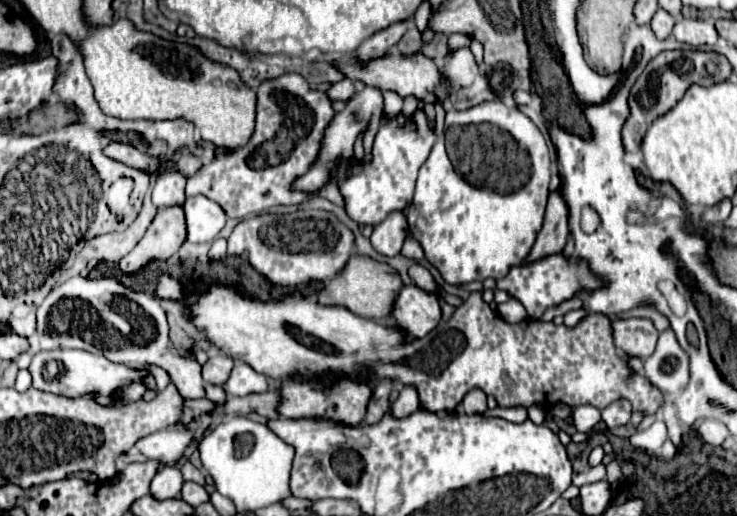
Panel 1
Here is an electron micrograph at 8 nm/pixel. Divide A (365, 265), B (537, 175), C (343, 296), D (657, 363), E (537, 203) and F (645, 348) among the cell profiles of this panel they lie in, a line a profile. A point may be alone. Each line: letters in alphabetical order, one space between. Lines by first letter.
A C
B E
D
F

